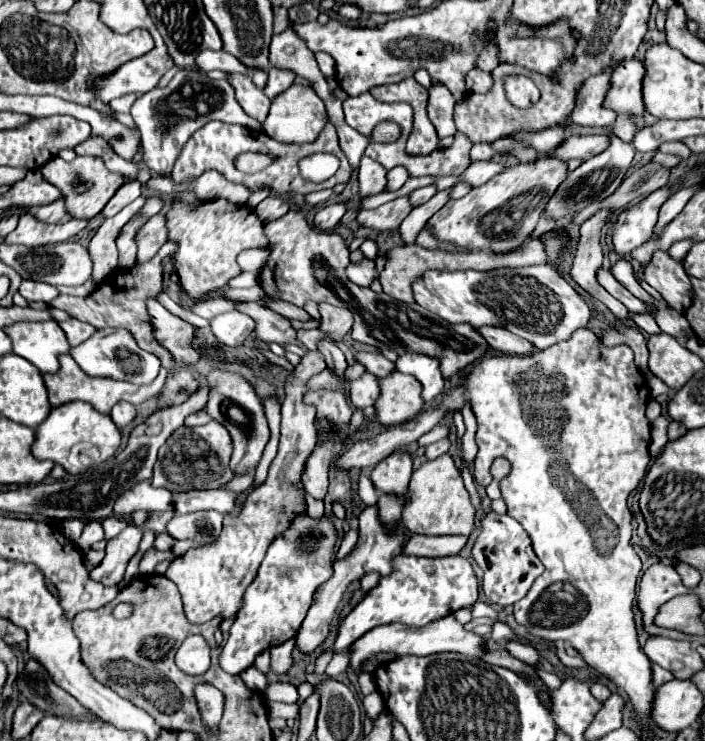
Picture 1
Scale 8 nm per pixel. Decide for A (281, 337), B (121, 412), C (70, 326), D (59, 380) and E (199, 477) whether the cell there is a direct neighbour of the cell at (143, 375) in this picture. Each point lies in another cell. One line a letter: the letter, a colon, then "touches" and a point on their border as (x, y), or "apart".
A: apart
B: apart
C: touches (84, 340)
D: touches (111, 378)
E: apart

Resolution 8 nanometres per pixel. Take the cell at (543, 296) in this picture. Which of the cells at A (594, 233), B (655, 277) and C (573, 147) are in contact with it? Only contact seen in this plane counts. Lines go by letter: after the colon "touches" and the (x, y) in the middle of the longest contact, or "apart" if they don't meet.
A: touches (572, 283)
B: apart
C: apart

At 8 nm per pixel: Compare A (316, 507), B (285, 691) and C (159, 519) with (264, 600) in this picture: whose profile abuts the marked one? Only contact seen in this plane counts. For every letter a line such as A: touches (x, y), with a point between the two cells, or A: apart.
A: touches (315, 518)
B: apart
C: apart

